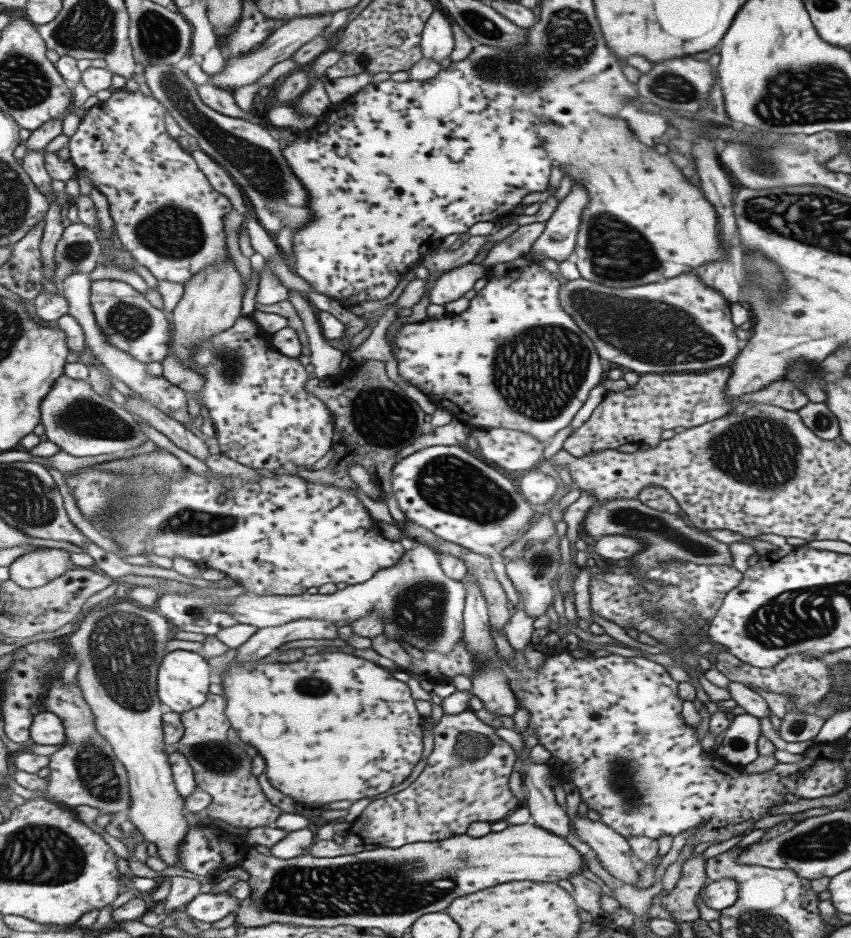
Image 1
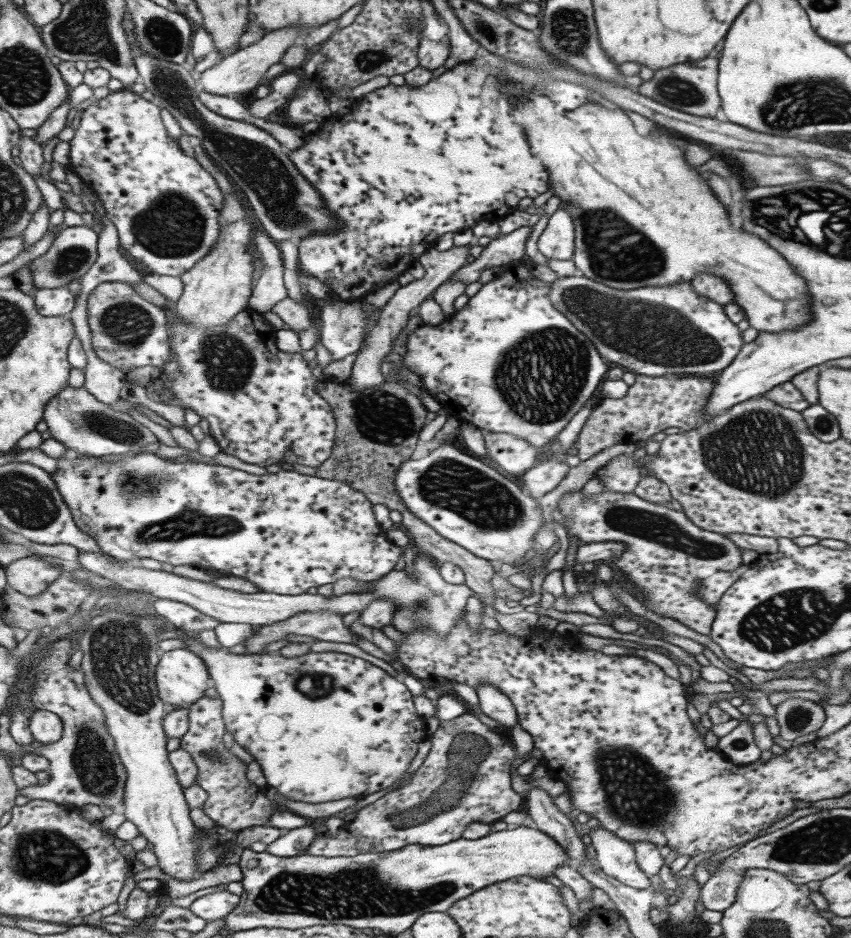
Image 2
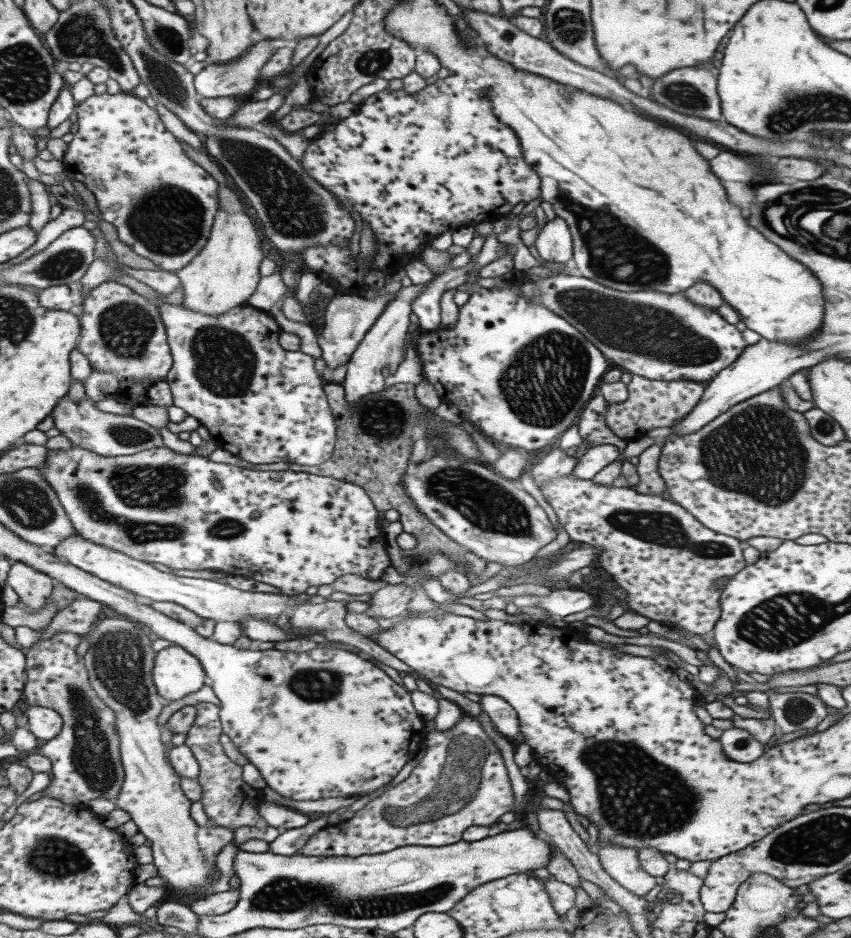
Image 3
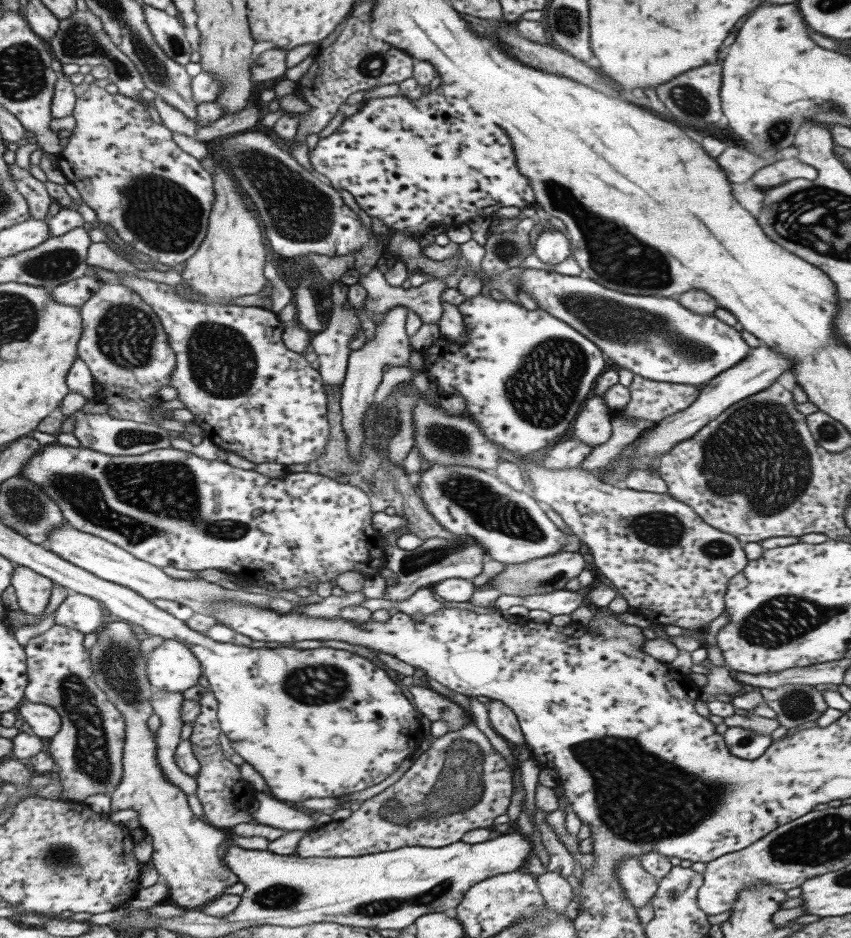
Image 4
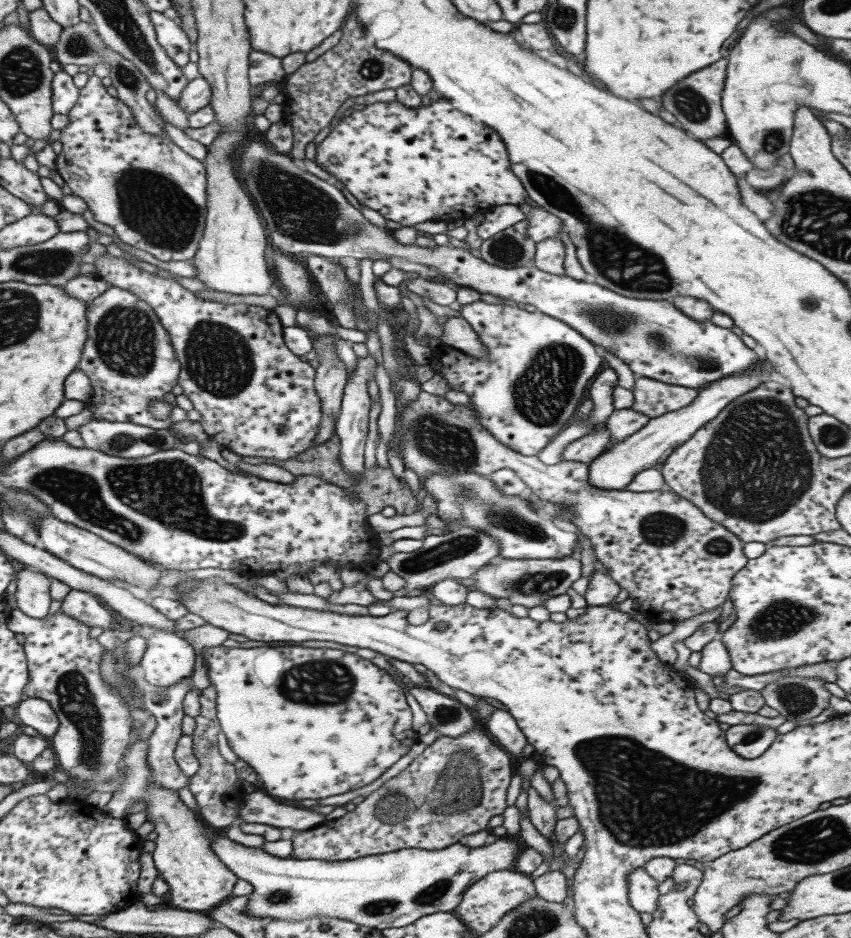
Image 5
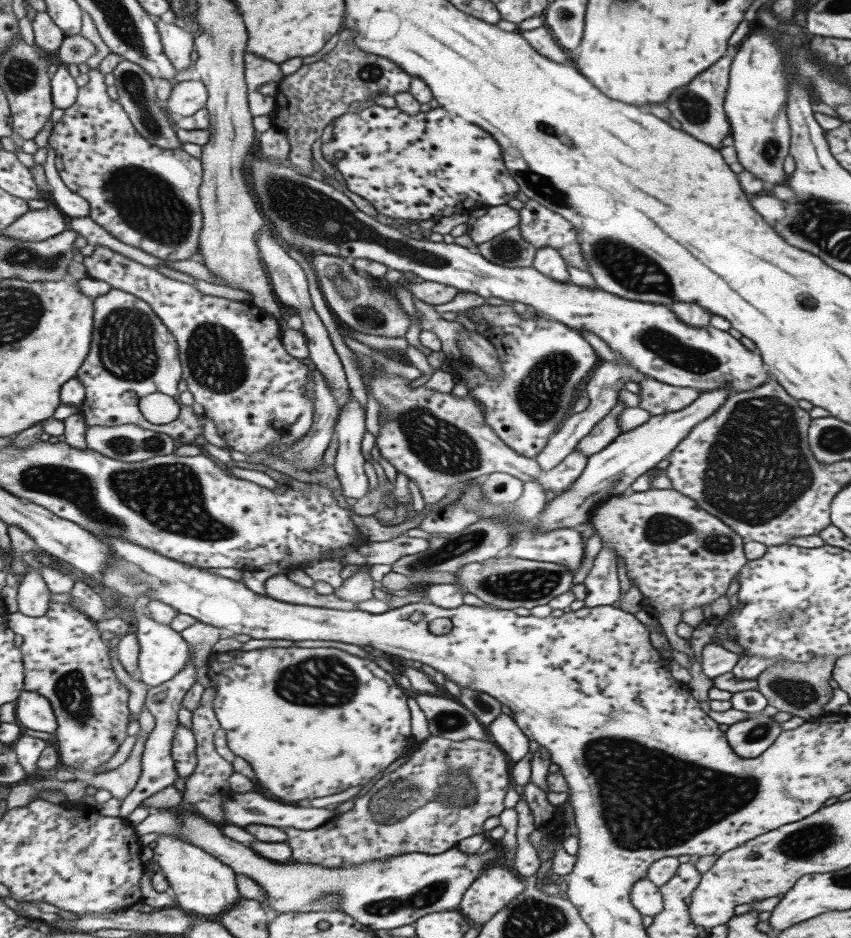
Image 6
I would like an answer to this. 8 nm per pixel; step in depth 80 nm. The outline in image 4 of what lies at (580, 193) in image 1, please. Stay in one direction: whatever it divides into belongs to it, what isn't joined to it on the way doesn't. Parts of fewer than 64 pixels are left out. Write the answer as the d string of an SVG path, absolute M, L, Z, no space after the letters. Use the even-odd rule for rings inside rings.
M551 227L551 230L539 233L532 252L545 264L559 264L570 255L569 246L568 238Z

